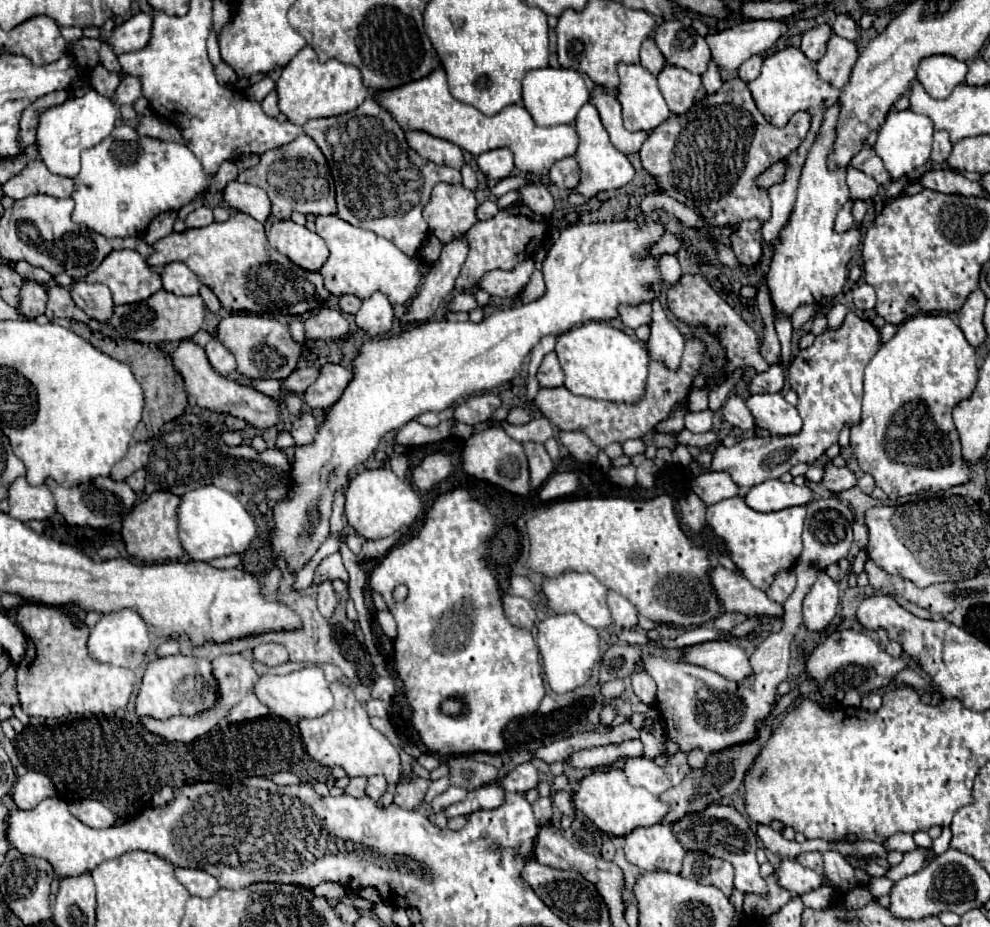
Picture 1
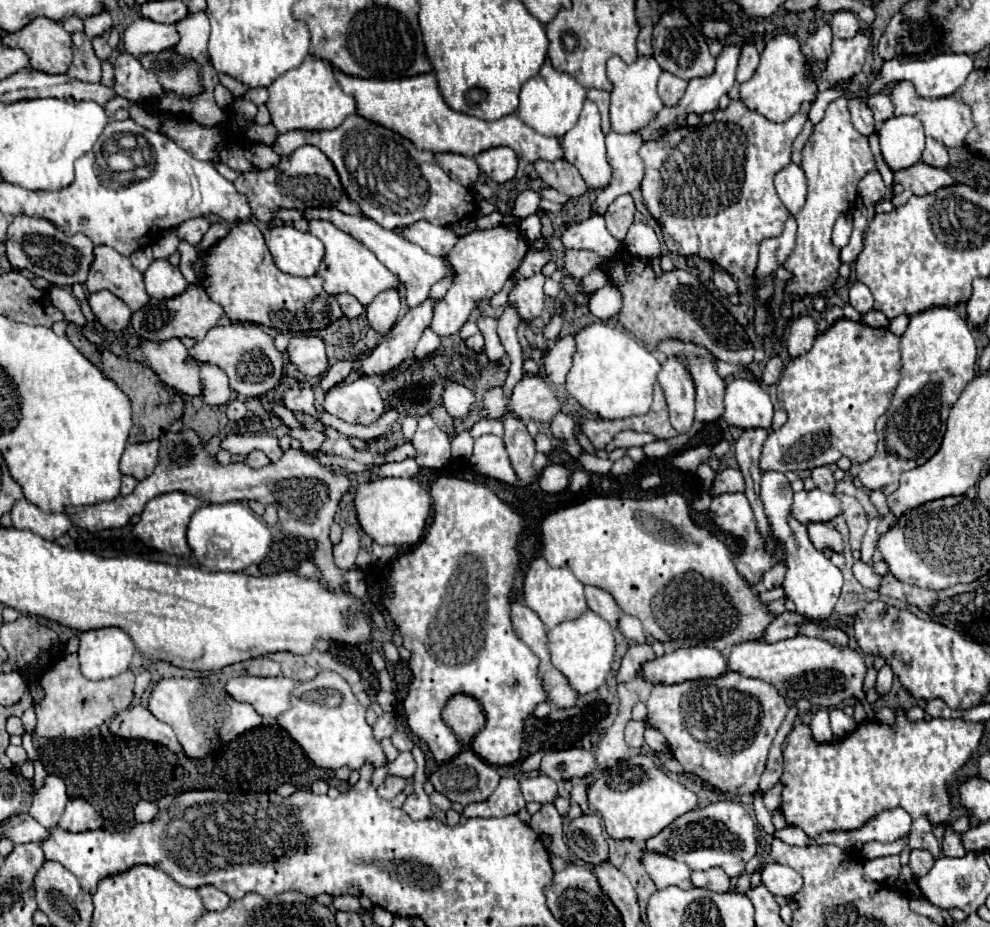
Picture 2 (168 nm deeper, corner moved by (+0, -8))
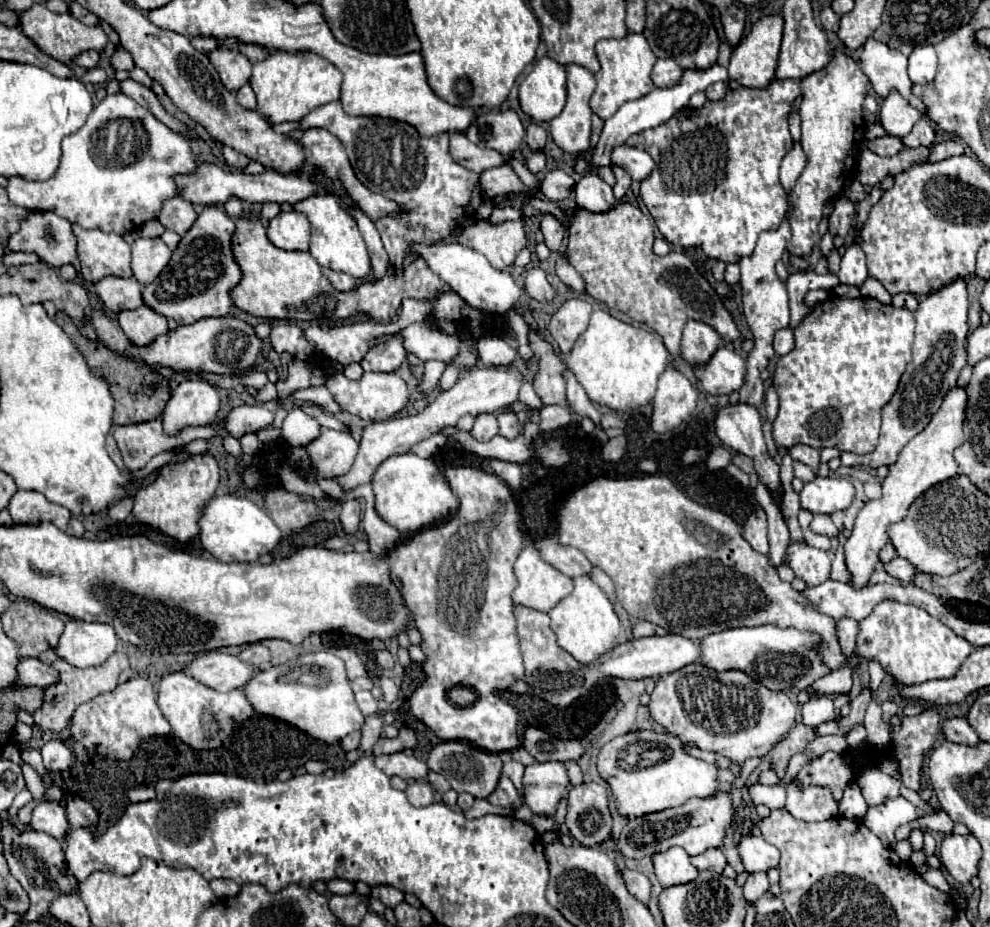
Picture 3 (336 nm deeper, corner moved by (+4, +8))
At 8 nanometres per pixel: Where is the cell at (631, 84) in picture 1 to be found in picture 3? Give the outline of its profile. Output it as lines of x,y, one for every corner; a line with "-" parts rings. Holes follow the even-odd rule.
628,34
620,40
600,40
594,50
596,50
596,56
598,56
598,62
602,68
596,72
596,90
590,98
590,108
602,120
608,120
610,116
614,116
616,110
624,102
638,100
638,98
646,96
646,92
654,90
650,72
656,62
656,56
650,50
650,46
642,34

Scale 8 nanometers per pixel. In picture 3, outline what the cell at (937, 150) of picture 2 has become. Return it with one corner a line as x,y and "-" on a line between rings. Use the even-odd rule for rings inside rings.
922,116
914,124
912,132
902,138
902,142
906,146
910,146
910,148
918,148
918,146
932,146
934,144
934,138
936,138
936,134
934,134
934,128
930,126
930,120
926,116

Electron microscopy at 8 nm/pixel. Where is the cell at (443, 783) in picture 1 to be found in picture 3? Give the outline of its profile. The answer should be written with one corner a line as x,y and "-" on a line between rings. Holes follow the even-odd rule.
428,772
428,782
430,782
430,786
432,786
436,792
440,792
440,794
444,794
444,792
450,790
448,780
446,780
444,776
440,776
438,772

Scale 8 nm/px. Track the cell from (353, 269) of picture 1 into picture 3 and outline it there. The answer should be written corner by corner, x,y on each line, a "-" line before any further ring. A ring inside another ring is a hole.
314,194
306,200
300,200
292,204
294,210
300,210
308,216
312,226
312,242
310,242
310,254
316,258
320,266
328,266
338,272
346,272
354,278
366,278
370,272
370,256
366,250
366,244
358,232
356,222
352,216
338,204
336,196
332,194

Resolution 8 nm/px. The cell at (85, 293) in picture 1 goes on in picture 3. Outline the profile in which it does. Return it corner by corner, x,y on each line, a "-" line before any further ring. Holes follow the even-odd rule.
106,276
96,284
96,294
100,296
106,308
110,308
112,312
120,312
140,308
144,304
142,288
144,286
136,278

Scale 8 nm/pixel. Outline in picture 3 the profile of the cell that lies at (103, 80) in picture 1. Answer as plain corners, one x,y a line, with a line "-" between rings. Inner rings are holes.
34,4
30,6
22,16
20,16
20,24
22,24
22,30
28,38
34,40
34,44
46,52
48,56
68,64
70,60
74,60
80,52
84,50
96,50
96,52
102,52
106,42
108,42
108,36
106,32
102,30
100,24
96,26
86,26
82,24
80,20
76,20
74,16
70,14
56,14
56,12
50,12
44,4

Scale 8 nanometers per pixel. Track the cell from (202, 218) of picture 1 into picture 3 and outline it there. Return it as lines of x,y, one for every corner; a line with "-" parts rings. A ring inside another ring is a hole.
174,196
170,200
164,200
158,220
166,230
172,230
172,232
184,236
190,230
190,226
194,224
196,216
198,214
190,202
186,202
180,196

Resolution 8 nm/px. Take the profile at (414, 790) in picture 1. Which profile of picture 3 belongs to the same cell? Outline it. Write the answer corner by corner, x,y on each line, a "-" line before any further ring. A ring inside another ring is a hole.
410,782
406,788
406,796
414,806
428,806
434,802
434,790
424,782

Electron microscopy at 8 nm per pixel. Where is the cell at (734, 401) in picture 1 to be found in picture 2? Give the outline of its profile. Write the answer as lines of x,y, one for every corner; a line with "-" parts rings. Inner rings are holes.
662,340
656,344
656,350
658,352
664,352
666,356
680,356
686,360
690,372
692,372
692,378
696,382
696,420
700,424
708,424
708,422
716,422
722,418
722,412
724,412
724,390
726,390
726,382
716,374
716,368
714,368
714,360
712,360
712,354
702,348
702,346
696,346
696,344
684,344
684,342
678,342
678,340

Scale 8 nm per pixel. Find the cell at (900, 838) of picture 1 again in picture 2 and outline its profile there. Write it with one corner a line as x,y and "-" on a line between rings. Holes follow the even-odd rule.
760,792
754,793
753,805
758,824
763,827
763,830
767,834
774,836
775,828
772,823
772,818
764,806
763,798

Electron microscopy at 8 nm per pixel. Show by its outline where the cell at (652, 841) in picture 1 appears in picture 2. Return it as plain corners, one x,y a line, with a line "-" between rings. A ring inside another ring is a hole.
646,852
642,854
642,866
656,884
656,888
666,886
678,886
682,890
690,890
690,868
684,862
678,862
670,856
662,856
658,852

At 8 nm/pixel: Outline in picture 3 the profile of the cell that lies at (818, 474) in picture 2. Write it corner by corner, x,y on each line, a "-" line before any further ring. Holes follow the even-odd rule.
796,444
796,446
792,446
792,448
790,448
790,456
792,456
794,460
802,462
802,464
808,464
814,472
816,472
818,466
820,466
820,450
810,448
810,446
806,446
806,444

